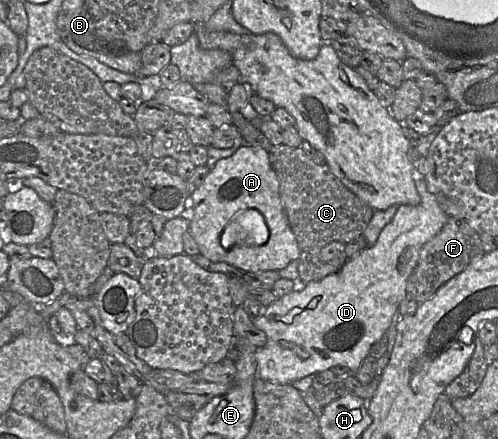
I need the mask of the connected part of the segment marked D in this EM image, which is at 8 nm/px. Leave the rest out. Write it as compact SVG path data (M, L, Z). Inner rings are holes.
M417 177L415 185L421 197L420 204L416 206L399 205L393 219L383 228L376 243L373 246L366 247L355 256L348 258L345 264L336 273L328 275L321 280L309 282L305 285L299 284L298 288L284 295L283 297L278 298L273 304L265 307L261 315L255 319L252 319L254 325L259 330L263 331L267 338L266 344L262 348L256 349L255 352L257 370L261 379L270 382L291 384L292 382L308 375L316 374L328 369L333 369L336 366L345 366L349 368L353 375L355 375L355 372L360 368L363 361L369 355L371 346L379 341L389 328L394 313L398 310L400 302L407 294L408 279L417 264L419 252L422 246L438 234L449 217L442 209L438 201L438 197L428 190L426 181L423 177Z

